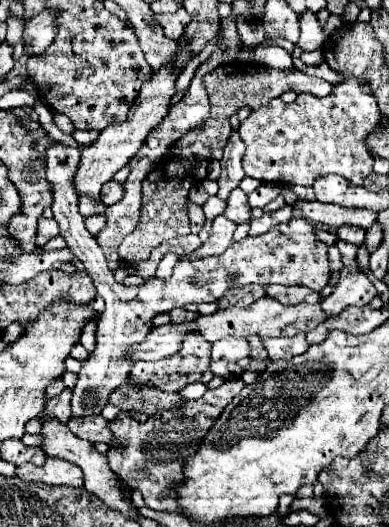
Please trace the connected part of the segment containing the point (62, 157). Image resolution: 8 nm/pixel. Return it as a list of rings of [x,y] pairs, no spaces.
[[[53,144],[45,154],[47,178],[53,186],[53,204],[51,210],[55,220],[61,226],[61,236],[67,242],[67,248],[81,260],[85,272],[95,284],[97,294],[105,300],[105,310],[97,322],[97,348],[83,362],[79,372],[79,380],[73,388],[71,398],[71,414],[73,416],[89,416],[101,414],[105,408],[111,390],[119,388],[131,374],[133,362],[125,358],[125,346],[133,342],[141,342],[145,334],[151,330],[151,318],[161,312],[169,312],[173,308],[183,308],[193,302],[215,302],[229,288],[245,286],[245,284],[285,284],[285,286],[307,286],[311,290],[323,290],[329,280],[329,260],[327,260],[327,244],[315,238],[315,226],[305,218],[291,218],[285,224],[277,224],[273,230],[251,238],[247,236],[241,242],[233,242],[219,256],[205,256],[195,262],[179,262],[169,280],[149,278],[143,286],[123,286],[117,284],[113,272],[107,268],[107,260],[103,256],[97,238],[91,236],[85,228],[83,216],[77,208],[77,194],[71,184],[73,174],[79,166],[79,148],[69,148],[65,144]]]

